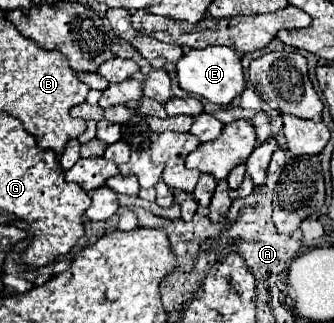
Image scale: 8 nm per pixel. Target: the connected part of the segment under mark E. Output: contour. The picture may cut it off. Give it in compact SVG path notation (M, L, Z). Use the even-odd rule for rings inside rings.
M208 46L204 50L190 50L178 60L178 84L182 90L206 98L214 104L230 104L238 94L242 94L242 64L240 56L228 46Z

